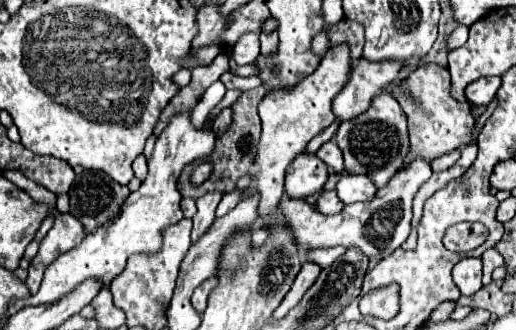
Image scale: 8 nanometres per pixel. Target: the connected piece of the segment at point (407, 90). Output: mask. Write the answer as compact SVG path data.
M420 64L402 84L392 88L392 96L402 106L408 118L410 130L410 152L402 166L408 166L416 158L436 160L452 150L470 144L470 132L474 128L474 118L470 114L470 104L456 102L450 96L450 72L440 64Z

